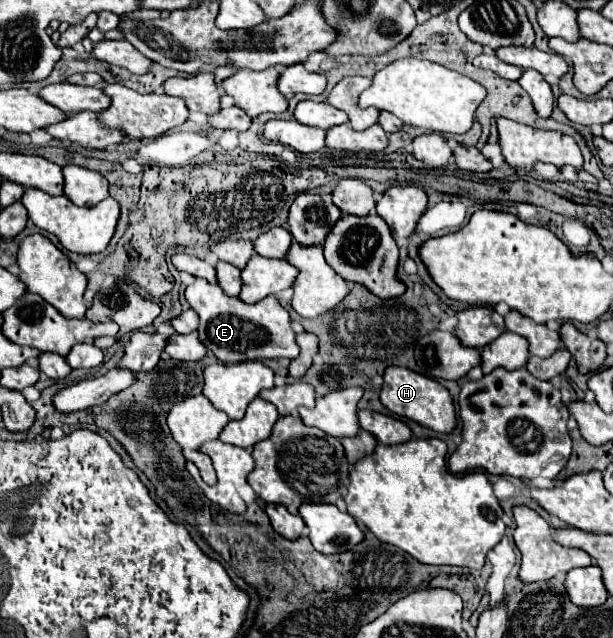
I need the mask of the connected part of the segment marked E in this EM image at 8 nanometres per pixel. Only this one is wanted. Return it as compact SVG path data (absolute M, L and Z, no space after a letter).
M195 279L193 285L187 285L185 297L193 311L199 315L199 339L219 361L241 363L279 357L295 359L299 355L295 333L289 323L289 313L273 295L261 299L259 303L247 305L237 297L227 297L221 287L207 283L205 279Z

